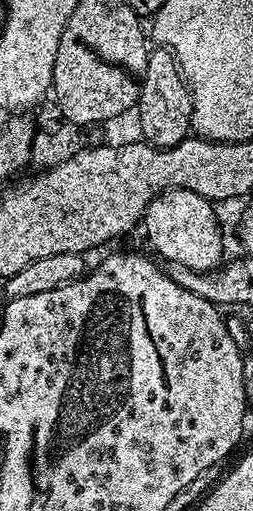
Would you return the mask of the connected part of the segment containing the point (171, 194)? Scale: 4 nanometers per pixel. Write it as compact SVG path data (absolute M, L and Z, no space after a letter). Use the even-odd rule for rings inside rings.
M169 189L152 200L144 213L142 229L148 232L149 243L160 256L165 257L165 262L190 267L199 273L211 273L225 260L220 221L212 209L215 209L213 202L194 191Z

